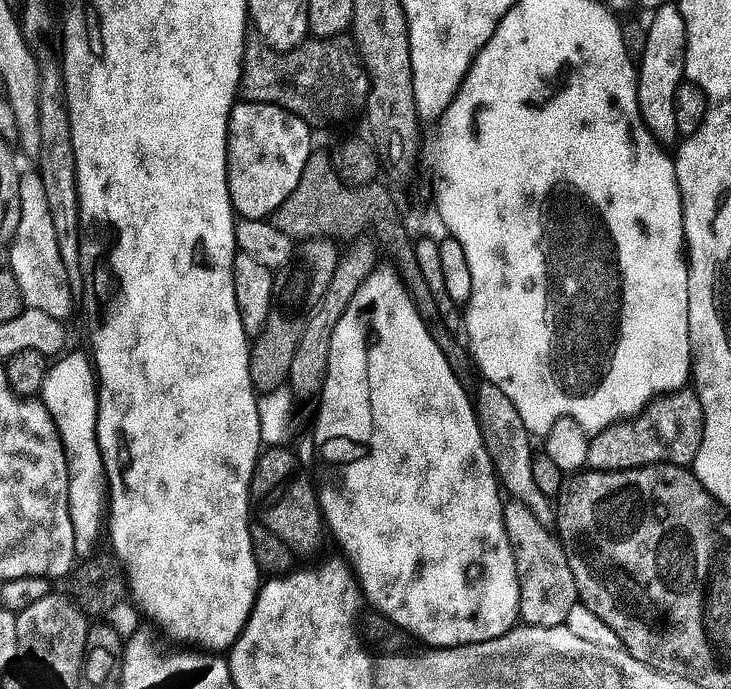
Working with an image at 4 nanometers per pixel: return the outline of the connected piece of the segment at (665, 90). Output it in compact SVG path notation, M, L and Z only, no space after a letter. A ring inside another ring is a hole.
M672 2L662 6L651 18L648 37L644 40L644 57L638 60L638 83L640 86L640 115L643 123L657 137L664 140L677 139L676 91L686 76L686 53L688 51L688 28L680 28L683 14L672 12Z

